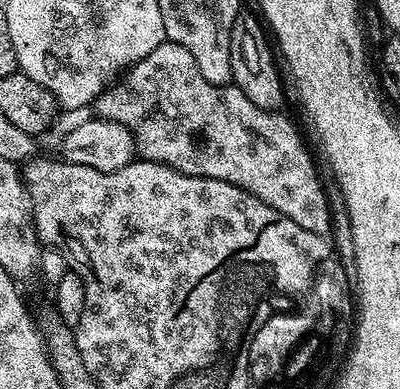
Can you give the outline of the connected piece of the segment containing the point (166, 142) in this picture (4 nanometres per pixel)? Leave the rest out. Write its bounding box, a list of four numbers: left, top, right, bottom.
[95,42,332,236]

